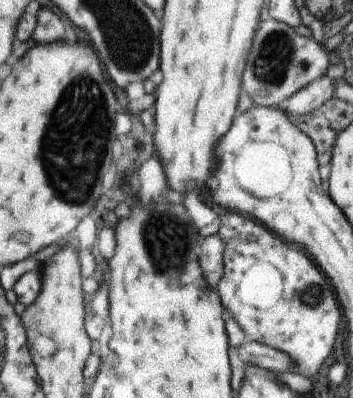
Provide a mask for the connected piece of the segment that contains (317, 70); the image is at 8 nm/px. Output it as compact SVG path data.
M270 16L260 20L254 32L241 75L241 92L255 105L282 109L293 93L325 75L329 66L329 52L324 43L299 35L290 26Z

